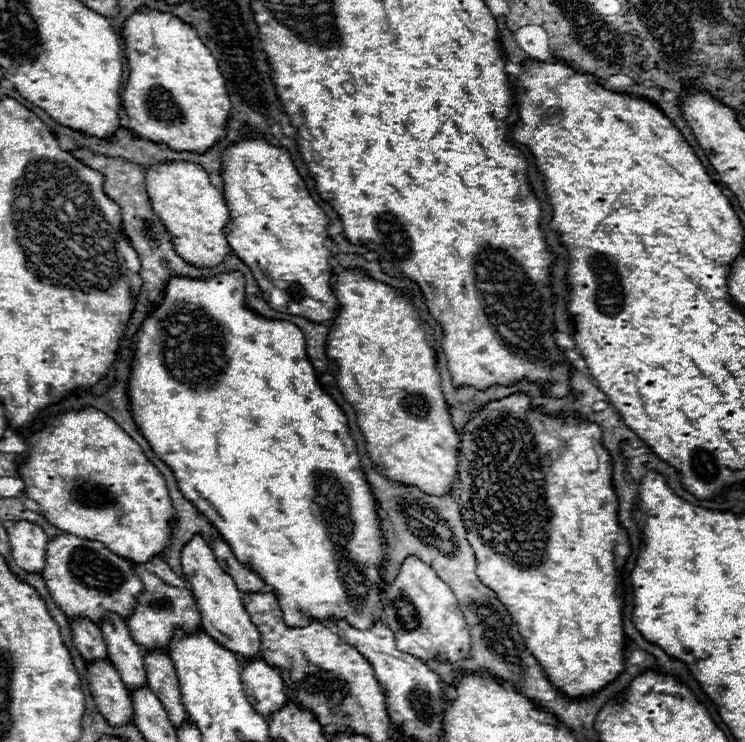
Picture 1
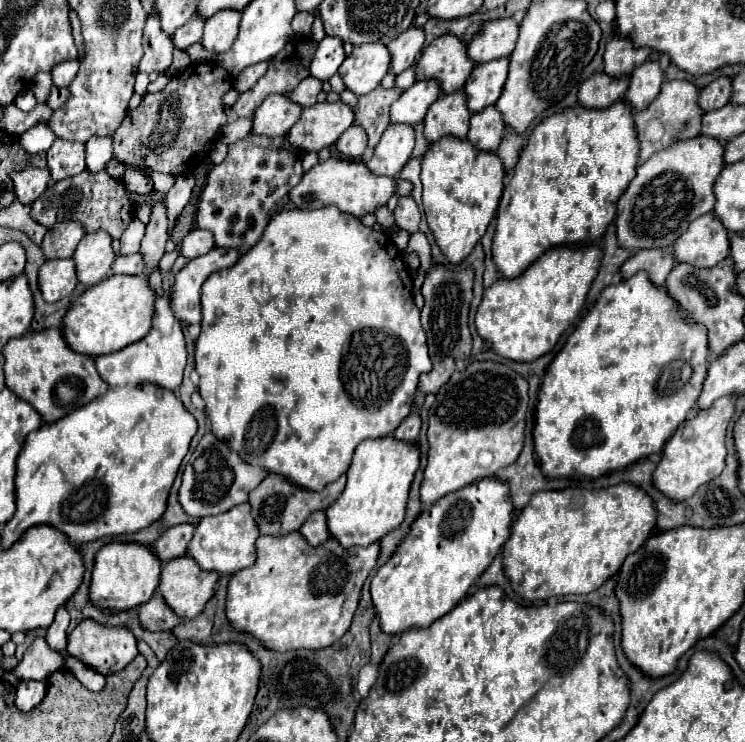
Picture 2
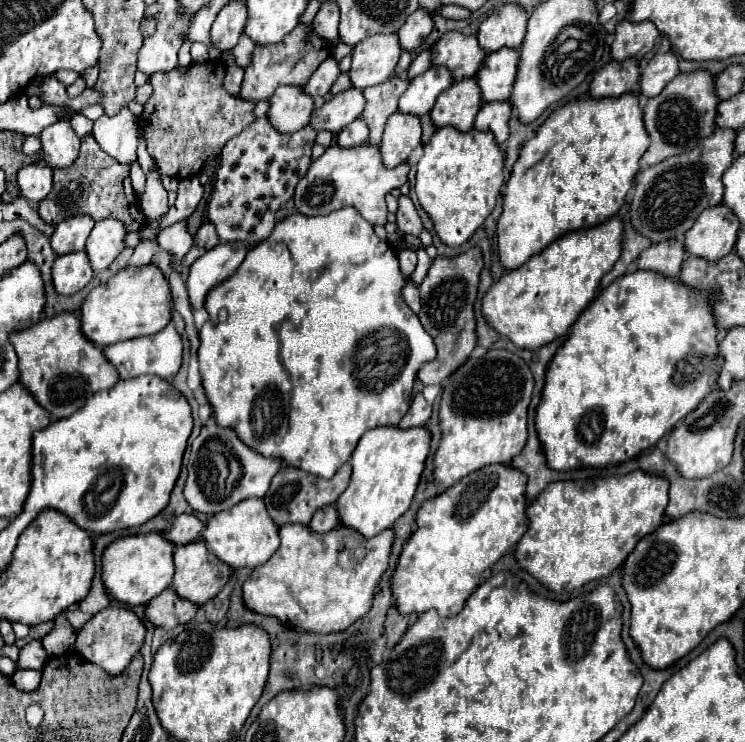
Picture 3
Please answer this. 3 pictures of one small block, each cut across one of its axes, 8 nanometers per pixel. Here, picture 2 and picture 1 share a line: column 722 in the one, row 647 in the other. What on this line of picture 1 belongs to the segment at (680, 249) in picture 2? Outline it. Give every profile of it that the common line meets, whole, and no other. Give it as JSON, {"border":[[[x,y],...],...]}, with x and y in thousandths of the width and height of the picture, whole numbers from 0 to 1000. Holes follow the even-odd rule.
{"border":[[[263,720],[255,730],[247,733],[242,744],[242,760],[244,760],[247,782],[255,787],[255,795],[260,798],[260,809],[271,830],[271,846],[293,868],[298,868],[317,884],[325,884],[328,889],[344,887],[349,881],[349,854],[344,844],[336,838],[336,830],[325,814],[325,798],[317,792],[314,782],[295,765],[287,744],[268,720]]]}

